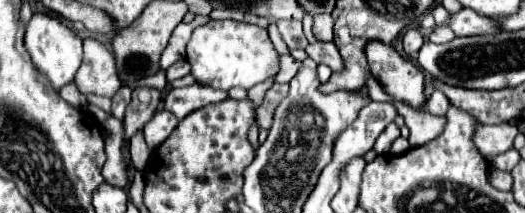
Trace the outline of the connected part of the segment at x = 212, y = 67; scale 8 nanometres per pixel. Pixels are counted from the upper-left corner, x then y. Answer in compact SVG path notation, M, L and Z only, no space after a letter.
M211 21L193 31L187 45L187 61L197 83L229 91L231 87L251 89L257 83L273 79L279 71L279 53L275 51L267 29L241 21Z

